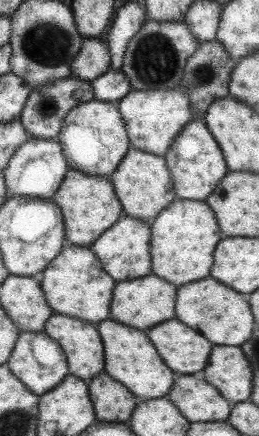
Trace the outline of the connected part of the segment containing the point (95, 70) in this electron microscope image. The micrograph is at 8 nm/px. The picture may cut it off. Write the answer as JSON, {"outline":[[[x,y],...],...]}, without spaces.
{"outline":[[[95,37],[82,38],[81,50],[70,64],[70,75],[90,82],[109,71],[110,56],[107,47]]]}

